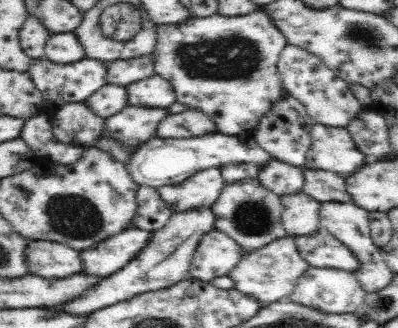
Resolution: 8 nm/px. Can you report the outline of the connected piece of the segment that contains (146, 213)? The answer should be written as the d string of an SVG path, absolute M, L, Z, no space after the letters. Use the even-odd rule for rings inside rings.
M140 186L136 193L136 202L136 217L130 221L130 226L134 228L149 232L162 229L173 214L154 187Z

